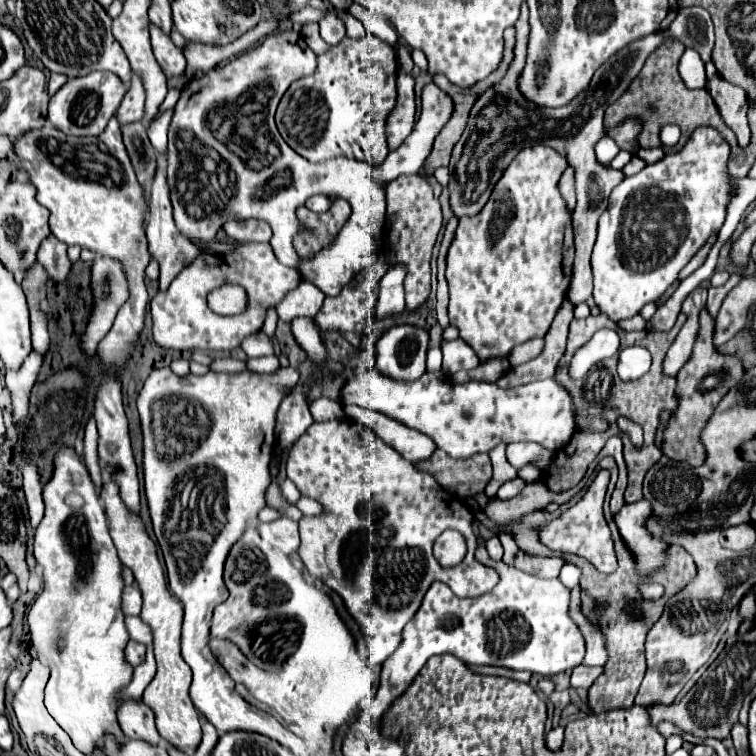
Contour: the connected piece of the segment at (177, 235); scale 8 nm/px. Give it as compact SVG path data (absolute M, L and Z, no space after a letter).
M158 153L158 173L154 173L154 181L152 181L152 195L150 195L150 215L148 215L148 223L146 223L146 237L148 237L148 245L150 245L150 253L152 257L160 263L160 291L166 291L168 285L174 281L174 277L180 273L180 269L184 269L186 265L190 265L194 261L194 257L198 257L200 249L186 239L174 225L172 219L172 205L170 205L170 193L168 193L168 185L166 185L166 155Z

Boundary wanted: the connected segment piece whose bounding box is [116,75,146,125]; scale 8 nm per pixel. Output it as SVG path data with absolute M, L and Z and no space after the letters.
M132 77L132 85L130 91L126 93L120 109L118 109L118 123L120 125L128 125L134 121L140 121L140 117L144 115L144 91L142 91L142 81L140 77Z

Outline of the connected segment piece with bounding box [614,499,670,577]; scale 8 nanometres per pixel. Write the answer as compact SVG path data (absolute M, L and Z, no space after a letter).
M640 499L638 503L624 505L616 515L614 523L620 531L620 537L634 555L636 561L636 573L638 575L652 575L666 563L666 549L670 545L662 543L660 537L654 537L646 529L646 521L652 515L650 503L646 499Z

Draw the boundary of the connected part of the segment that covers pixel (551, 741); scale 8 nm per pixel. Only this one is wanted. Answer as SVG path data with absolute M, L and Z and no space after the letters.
M556 727L552 729L548 735L546 735L546 745L550 751L557 751L563 744L564 729L562 727Z

